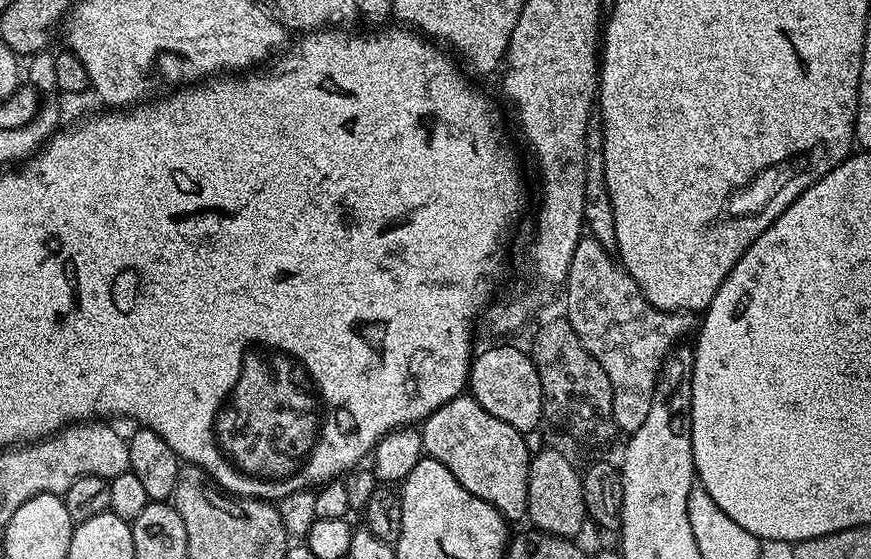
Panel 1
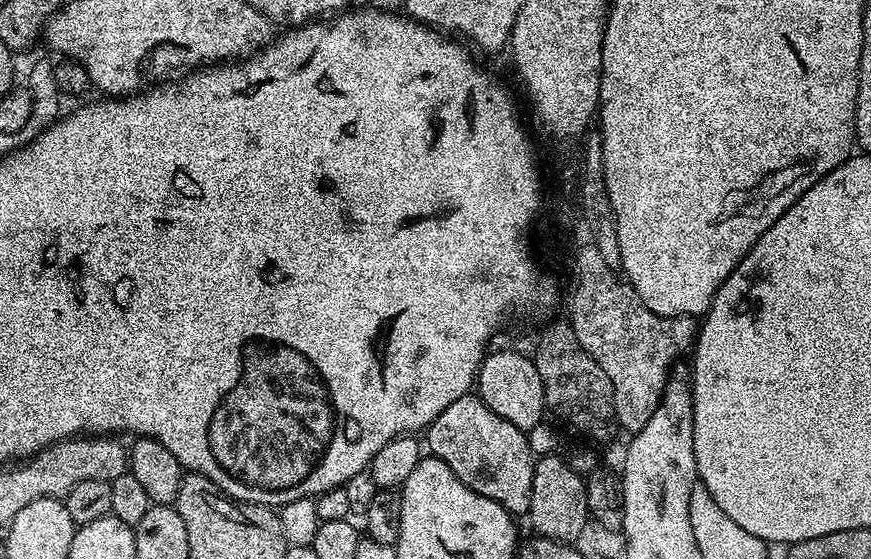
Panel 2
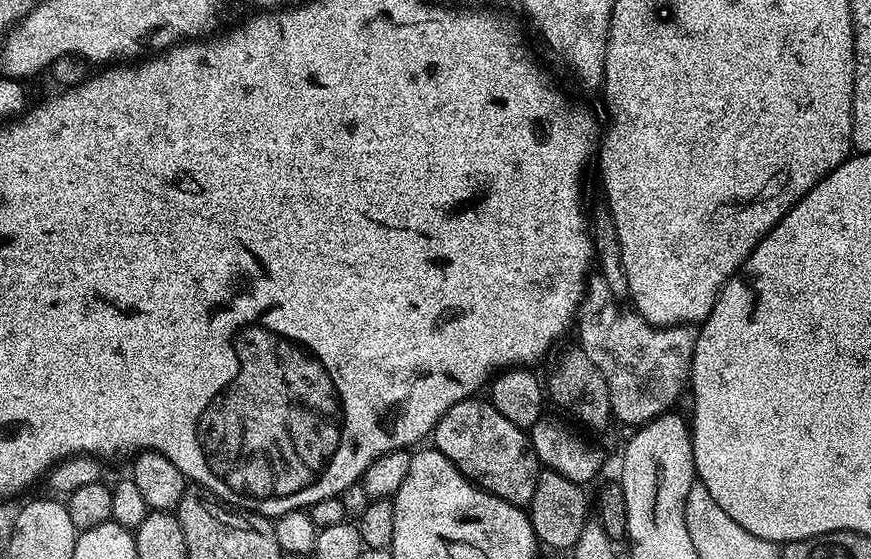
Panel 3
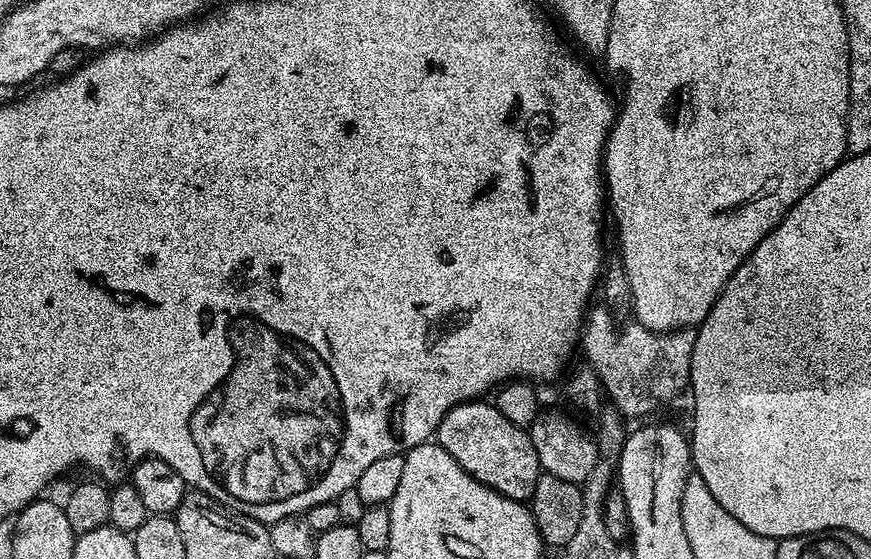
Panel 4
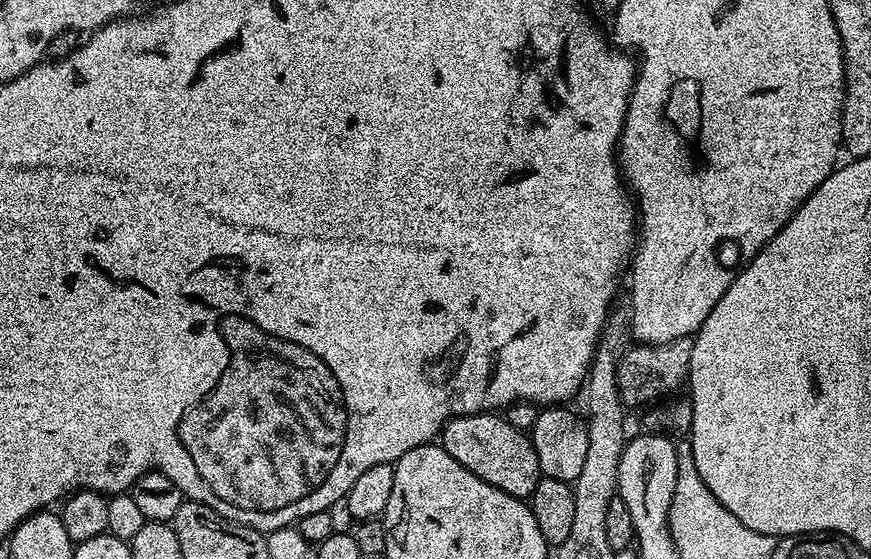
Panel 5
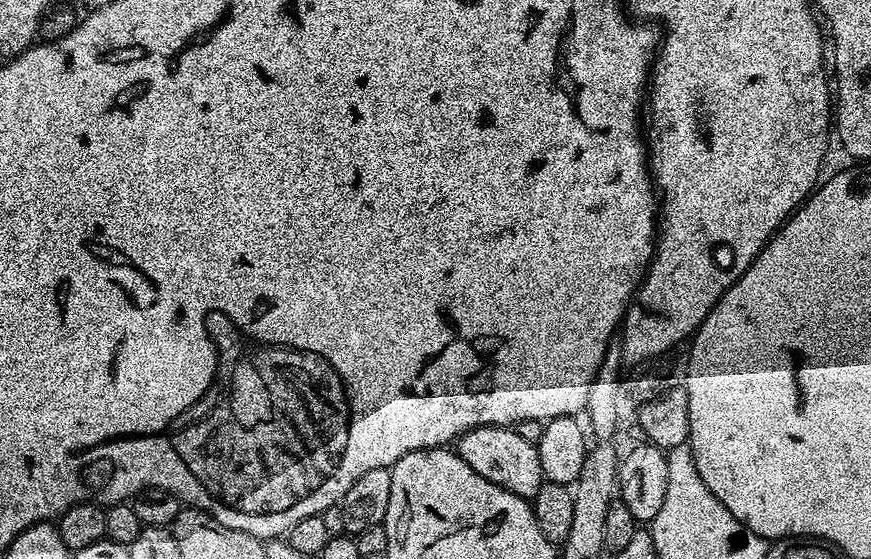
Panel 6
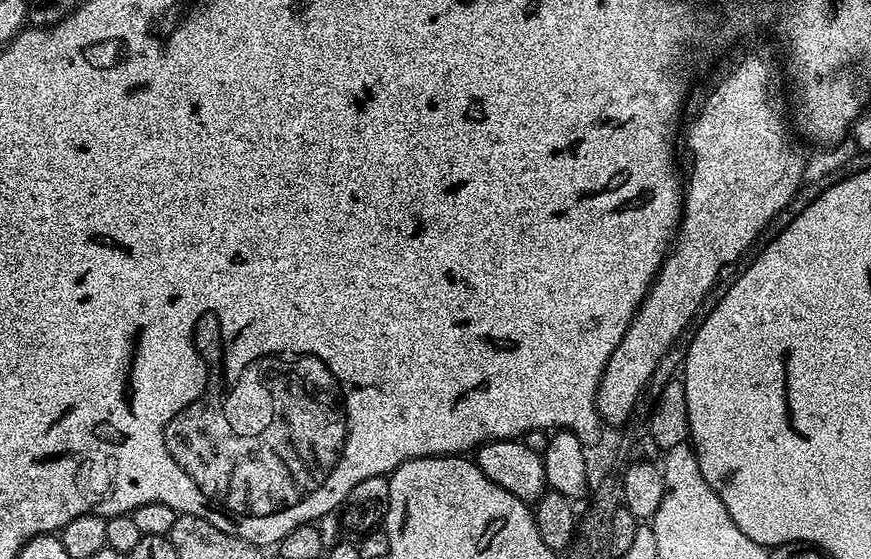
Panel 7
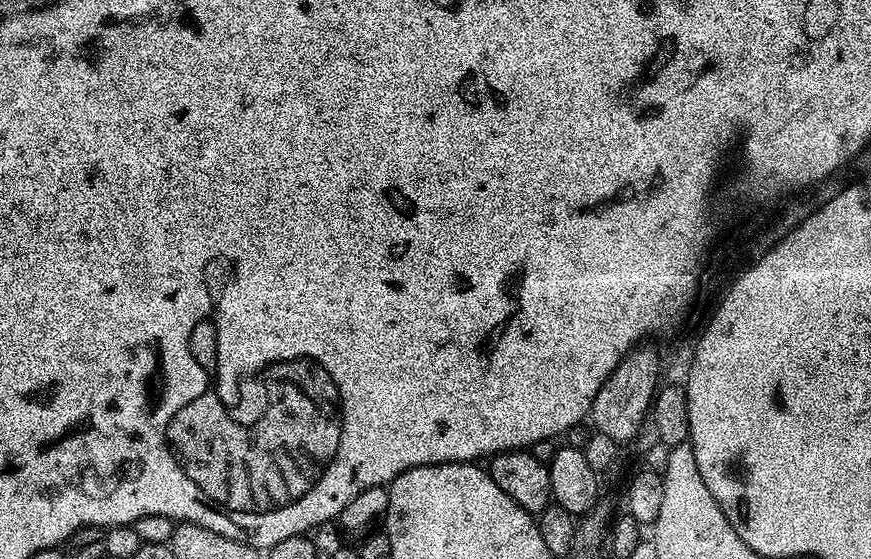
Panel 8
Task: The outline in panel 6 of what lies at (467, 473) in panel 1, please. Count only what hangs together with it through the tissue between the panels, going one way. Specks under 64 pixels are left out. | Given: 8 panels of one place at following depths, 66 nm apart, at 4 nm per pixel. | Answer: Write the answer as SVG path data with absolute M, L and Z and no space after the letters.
M477 426L474 430L464 432L455 441L454 450L462 458L462 462L466 462L466 466L470 466L470 470L482 474L482 478L486 478L486 482L494 482L494 486L502 486L502 490L510 490L510 494L518 494L526 501L531 501L538 494L538 490L546 482L544 479L544 471L542 470L542 458L538 454L535 444L526 442L526 438L522 438L522 434L516 432L512 426Z

